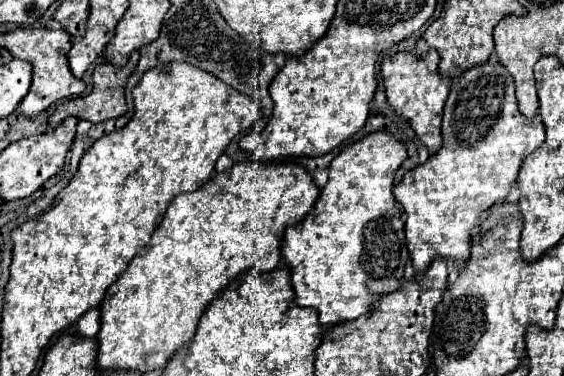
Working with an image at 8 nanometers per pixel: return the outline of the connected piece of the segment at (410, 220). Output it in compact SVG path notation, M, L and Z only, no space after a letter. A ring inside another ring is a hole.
M491 57L467 69L453 81L443 115L443 147L423 165L407 171L393 195L407 213L405 237L417 273L431 265L433 257L469 259L471 231L489 207L509 195L521 163L545 141L541 117L527 119L519 113L513 77Z

